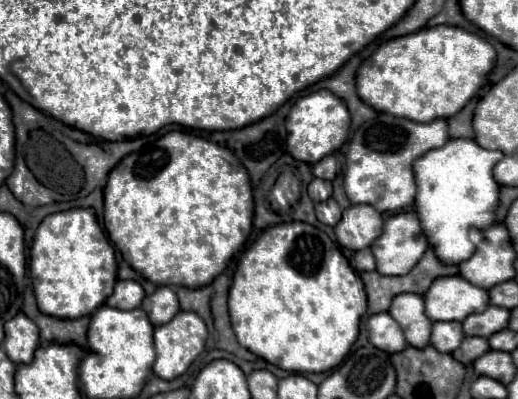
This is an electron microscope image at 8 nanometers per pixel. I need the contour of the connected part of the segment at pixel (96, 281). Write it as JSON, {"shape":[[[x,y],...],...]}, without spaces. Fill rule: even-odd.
{"shape":[[[69,209],[69,211],[47,215],[35,231],[29,273],[33,279],[33,291],[37,297],[39,311],[45,315],[53,315],[59,319],[77,319],[83,315],[91,315],[97,307],[101,307],[105,299],[113,293],[113,287],[117,281],[117,263],[115,263],[115,251],[107,235],[103,233],[101,225],[97,223],[95,211]]]}

